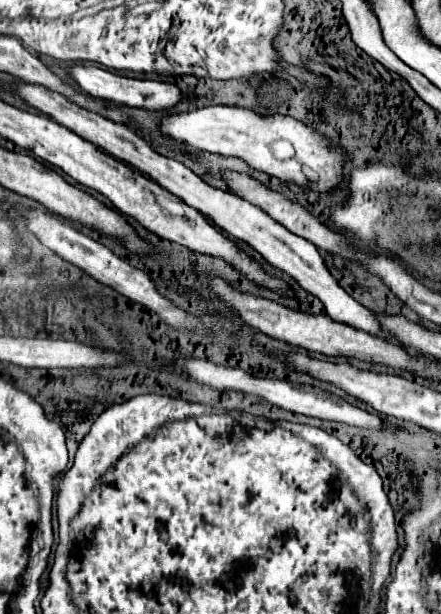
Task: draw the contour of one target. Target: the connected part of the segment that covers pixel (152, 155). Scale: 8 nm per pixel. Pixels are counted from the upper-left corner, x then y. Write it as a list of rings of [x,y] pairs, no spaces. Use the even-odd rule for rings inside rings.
[[[18,81],[16,83],[16,91],[18,95],[28,101],[32,107],[48,113],[56,123],[72,129],[76,135],[84,137],[86,141],[102,147],[106,153],[110,153],[112,157],[120,159],[120,161],[126,161],[130,163],[132,167],[140,169],[142,173],[150,175],[150,179],[154,179],[158,185],[162,185],[164,189],[168,189],[170,193],[178,195],[184,203],[188,203],[190,207],[198,209],[200,213],[204,213],[206,217],[210,217],[222,231],[226,231],[230,237],[238,239],[238,241],[244,241],[248,243],[250,247],[254,247],[272,267],[288,273],[292,279],[298,281],[298,285],[302,289],[306,289],[308,293],[316,295],[322,303],[324,303],[324,309],[326,309],[326,315],[332,317],[334,321],[338,323],[346,323],[350,327],[356,327],[356,329],[362,329],[366,333],[372,333],[372,335],[378,335],[378,337],[384,337],[384,339],[390,339],[392,337],[388,333],[382,331],[378,319],[374,317],[374,313],[370,309],[366,309],[364,305],[360,305],[356,299],[352,299],[338,283],[336,279],[330,275],[330,271],[326,269],[318,249],[290,233],[286,227],[282,227],[278,221],[274,221],[268,213],[264,213],[262,209],[250,205],[248,201],[236,197],[234,193],[230,191],[220,191],[220,189],[214,189],[210,187],[208,183],[204,183],[194,171],[190,171],[186,165],[174,161],[174,159],[168,159],[160,153],[156,153],[154,149],[148,147],[148,143],[136,135],[132,129],[124,127],[124,125],[118,125],[118,123],[112,123],[92,111],[86,111],[78,105],[74,105],[72,101],[68,101],[66,97],[62,97],[60,93],[54,93],[42,85],[32,85],[32,83],[24,83],[24,81]]]

